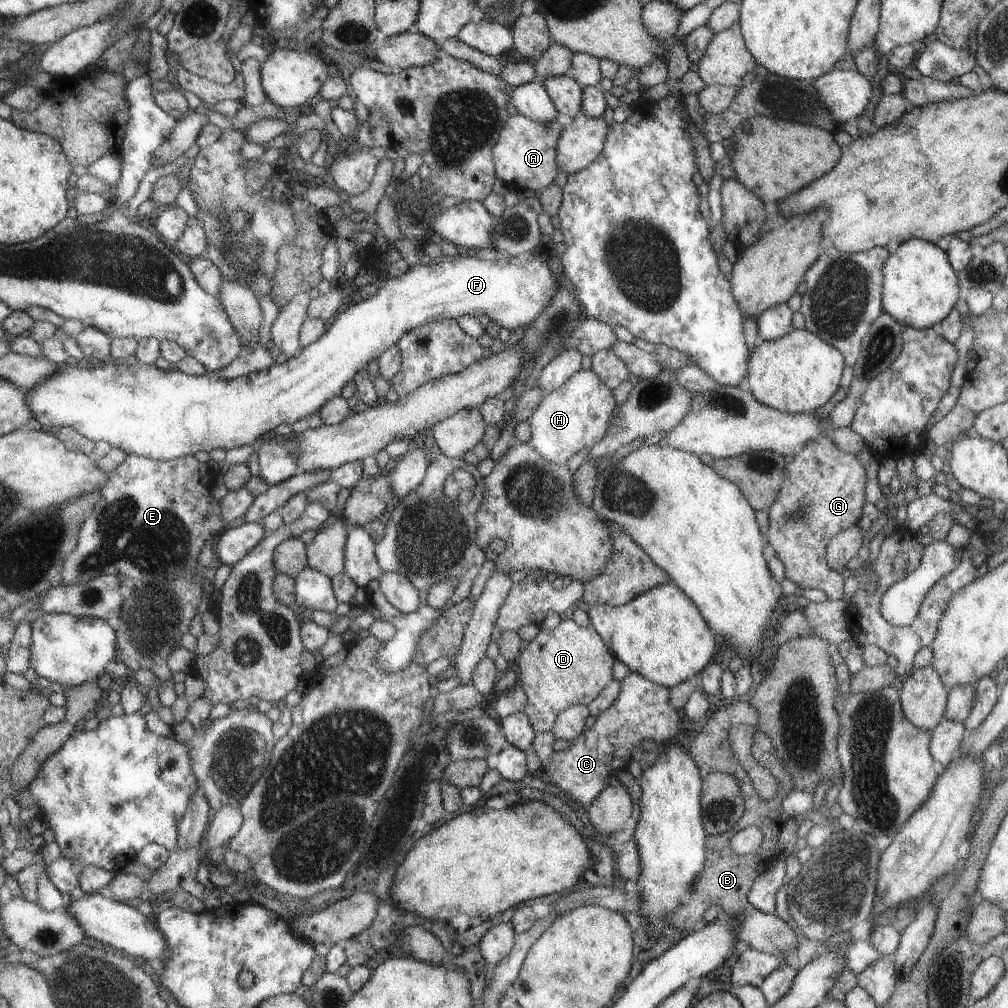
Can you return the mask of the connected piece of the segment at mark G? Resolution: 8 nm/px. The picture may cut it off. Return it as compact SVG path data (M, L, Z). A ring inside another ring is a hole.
M824 434L822 437L816 437L815 439L807 441L805 447L801 451L798 451L793 457L787 458L786 460L785 467L783 468L784 476L780 492L778 493L776 500L769 506L767 510L769 512L769 528L766 530L767 535L765 536L765 540L770 543L770 546L775 550L777 557L784 563L786 573L785 578L792 580L794 584L798 584L798 586L804 589L817 588L818 590L823 590L830 599L842 599L844 578L842 577L841 573L833 571L827 565L827 560L825 559L824 553L828 543L834 538L834 535L837 535L840 531L845 531L847 528L853 527L857 524L858 519L860 518L862 509L866 504L866 468L864 468L864 464L860 462L856 455L842 452L834 444L834 442L832 442L832 439L828 434Z

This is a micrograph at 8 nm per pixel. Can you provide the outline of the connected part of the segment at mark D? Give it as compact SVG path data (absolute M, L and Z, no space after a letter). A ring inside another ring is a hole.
M572 619L561 620L554 629L541 629L534 640L524 643L524 647L516 658L516 672L527 696L523 711L528 715L535 734L550 731L561 710L573 704L588 705L592 702L613 679L614 660L615 656L593 626L581 627Z

